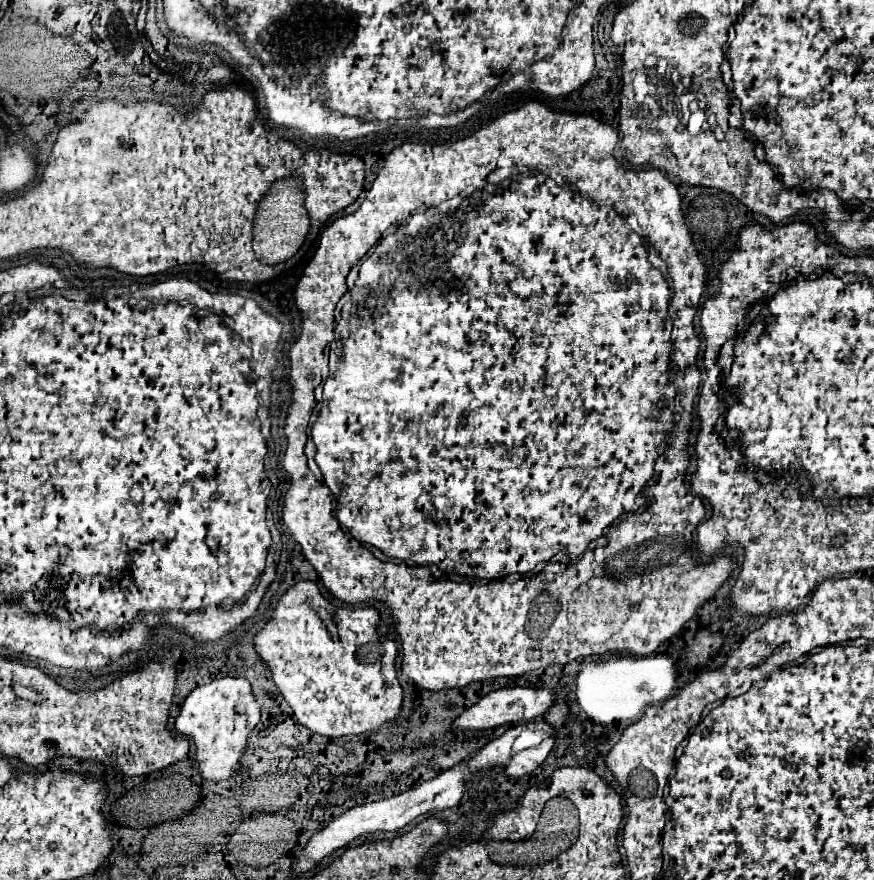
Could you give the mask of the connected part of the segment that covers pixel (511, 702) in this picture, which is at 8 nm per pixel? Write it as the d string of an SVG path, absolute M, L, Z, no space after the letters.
M522 686L500 688L480 698L474 706L466 708L452 724L452 730L488 730L504 724L514 724L514 722L530 722L542 716L552 706L552 702L554 702L554 692L544 688L522 688Z

